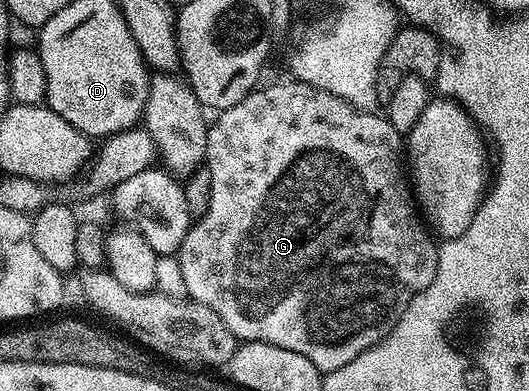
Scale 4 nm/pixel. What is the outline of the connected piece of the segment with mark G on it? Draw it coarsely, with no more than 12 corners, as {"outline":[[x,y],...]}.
{"outline":[[296,79],[212,118],[176,256],[324,375],[439,245],[403,134]]}

